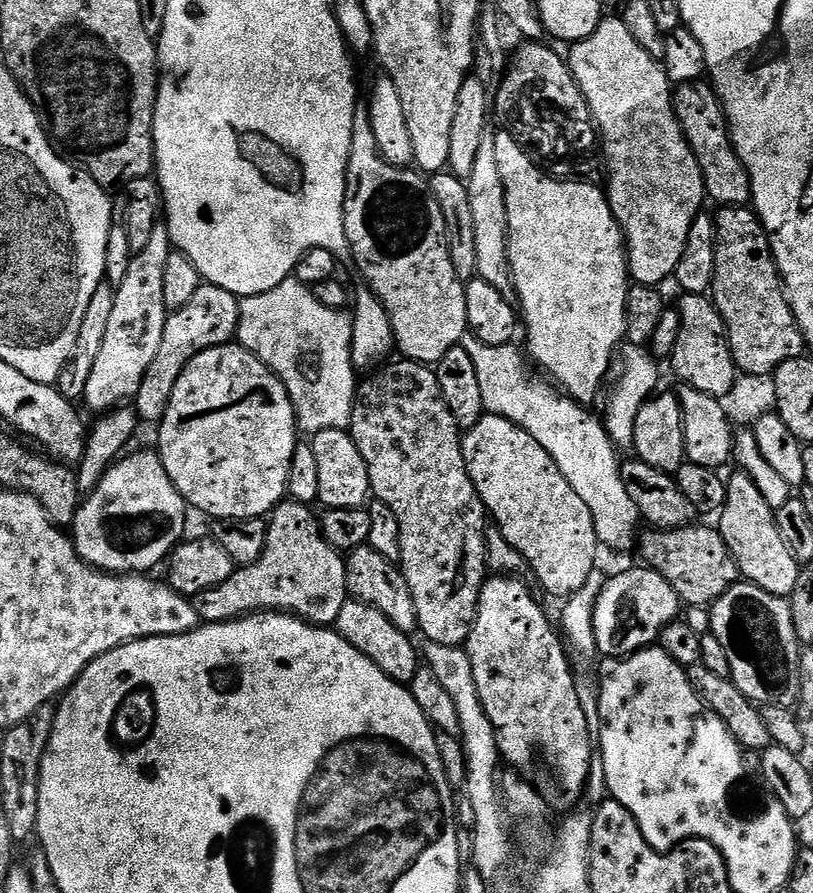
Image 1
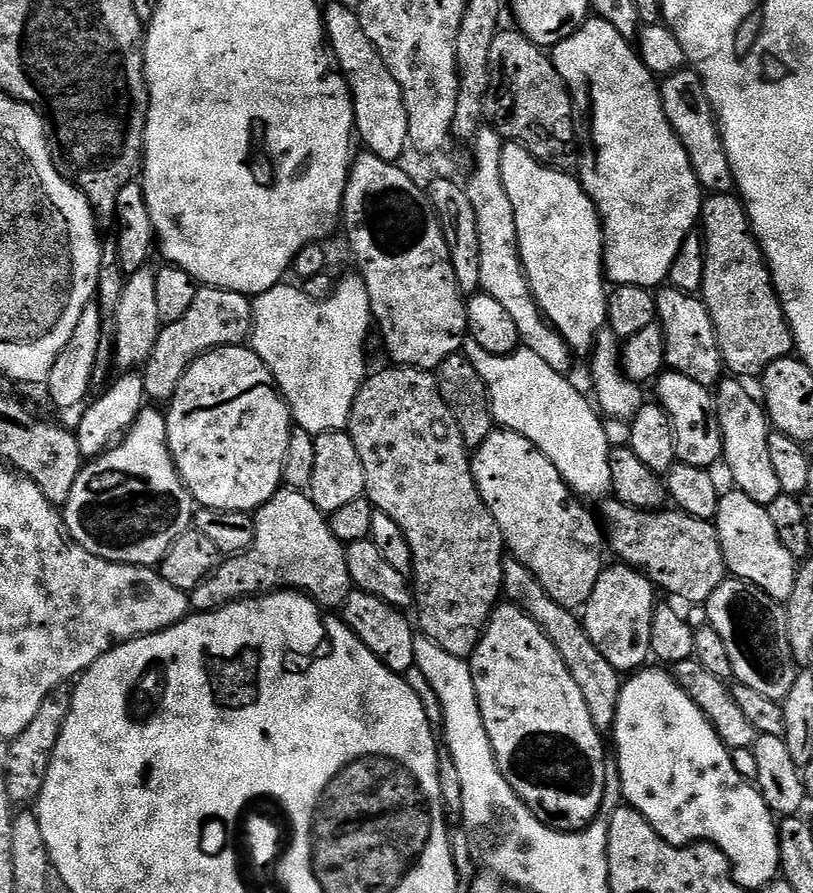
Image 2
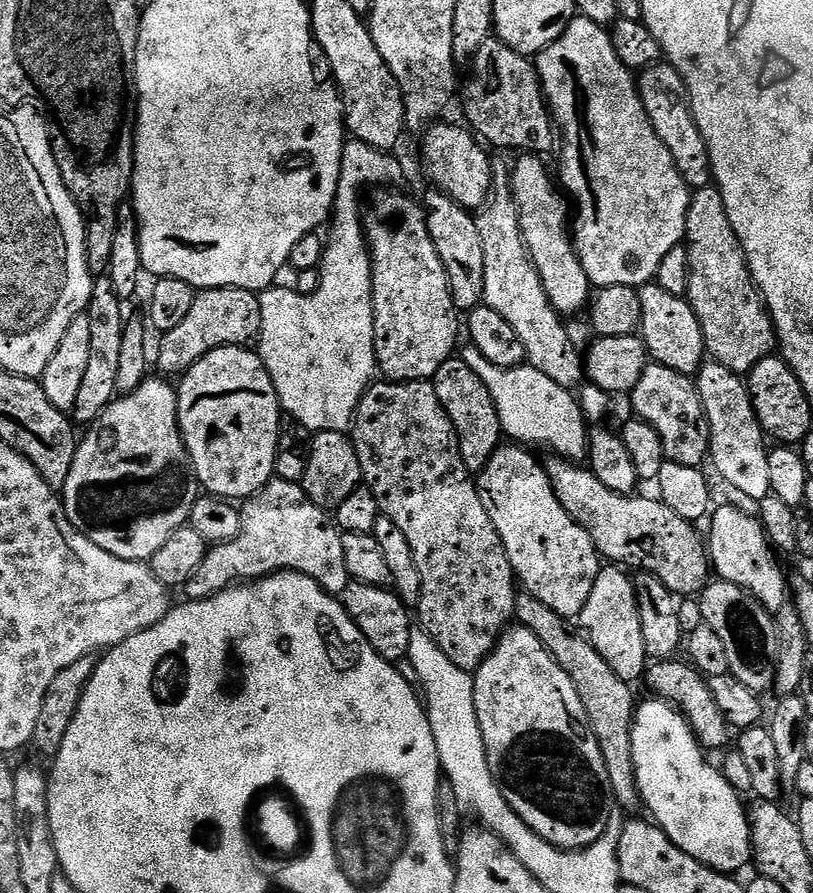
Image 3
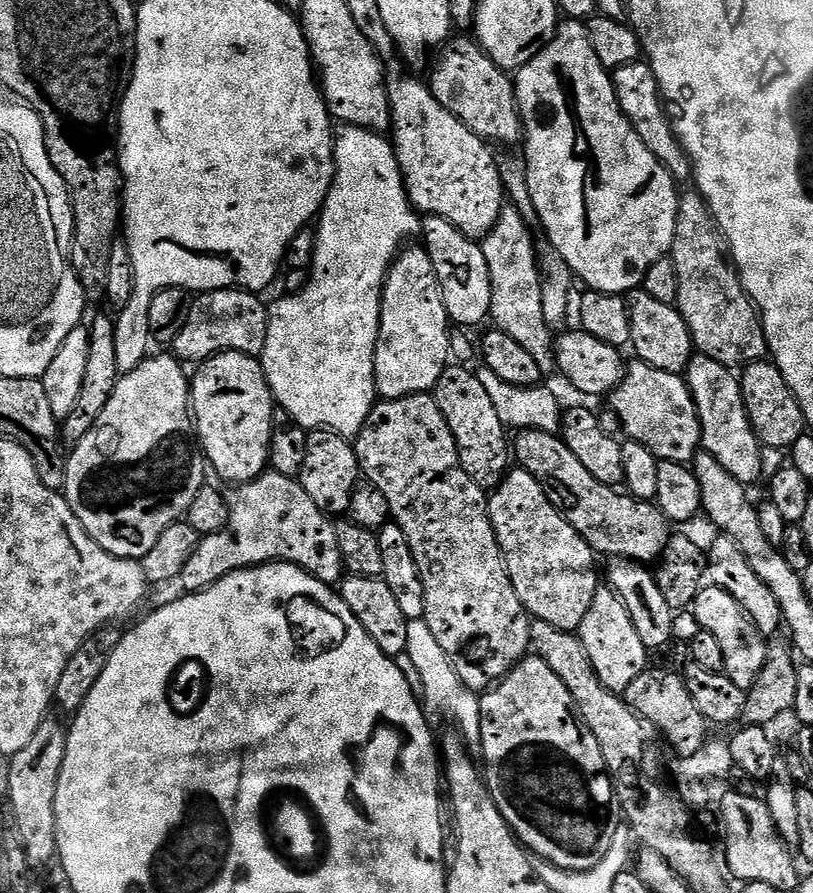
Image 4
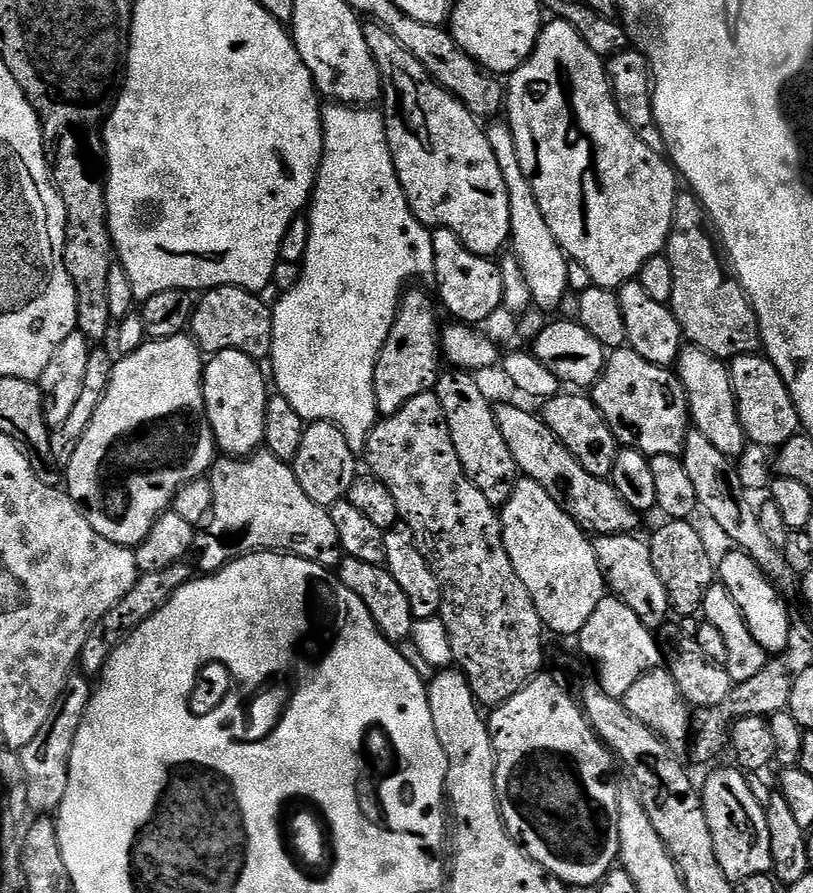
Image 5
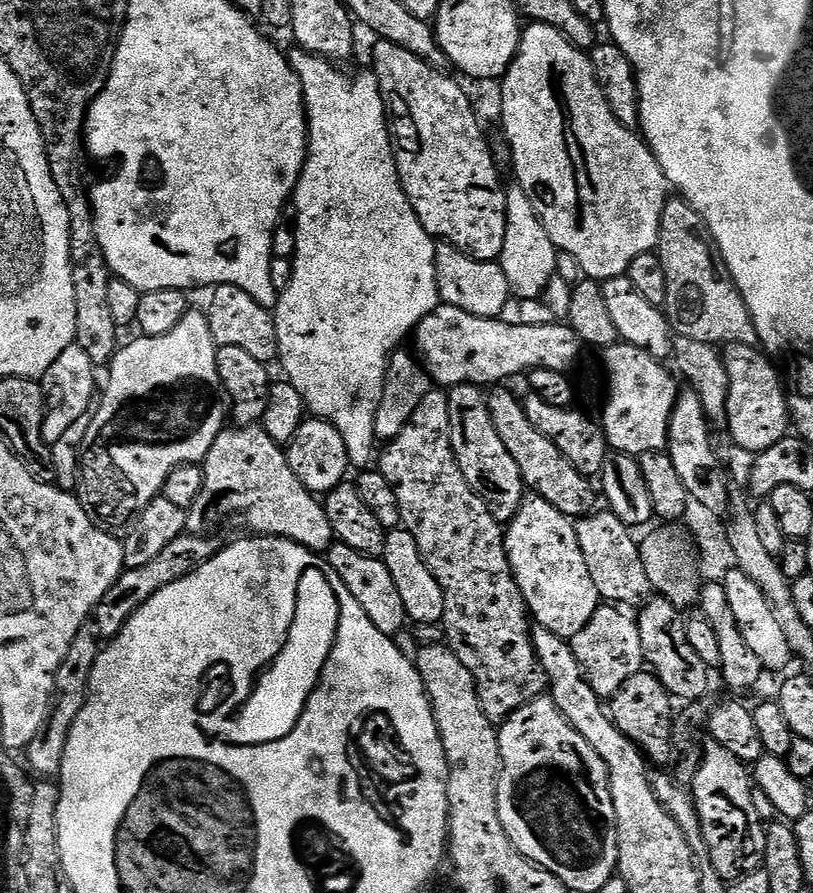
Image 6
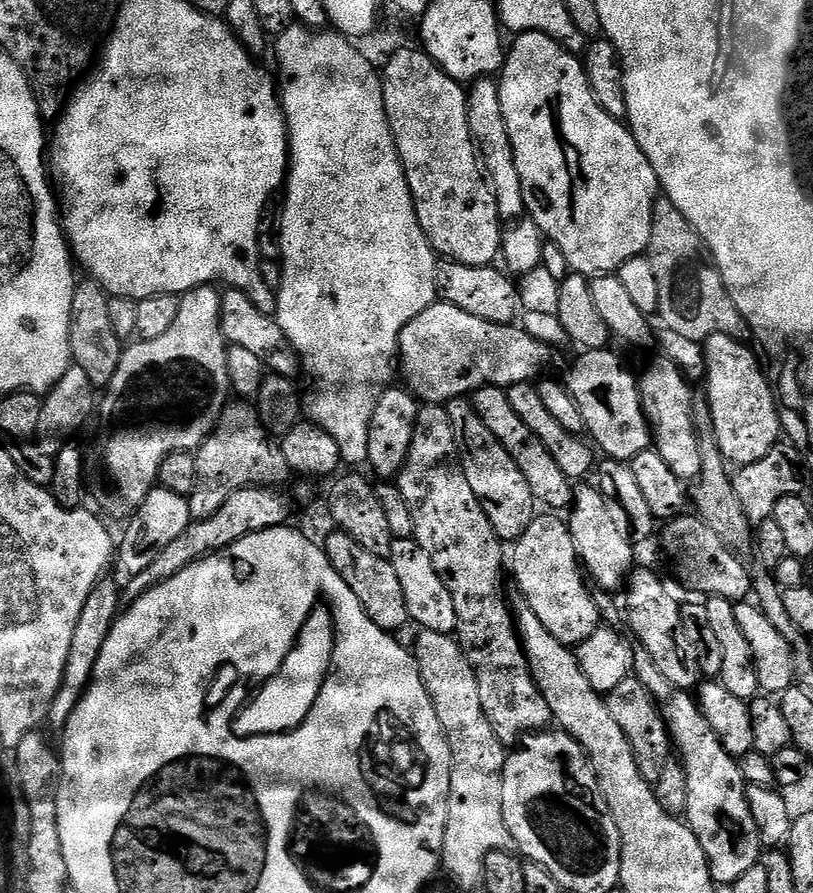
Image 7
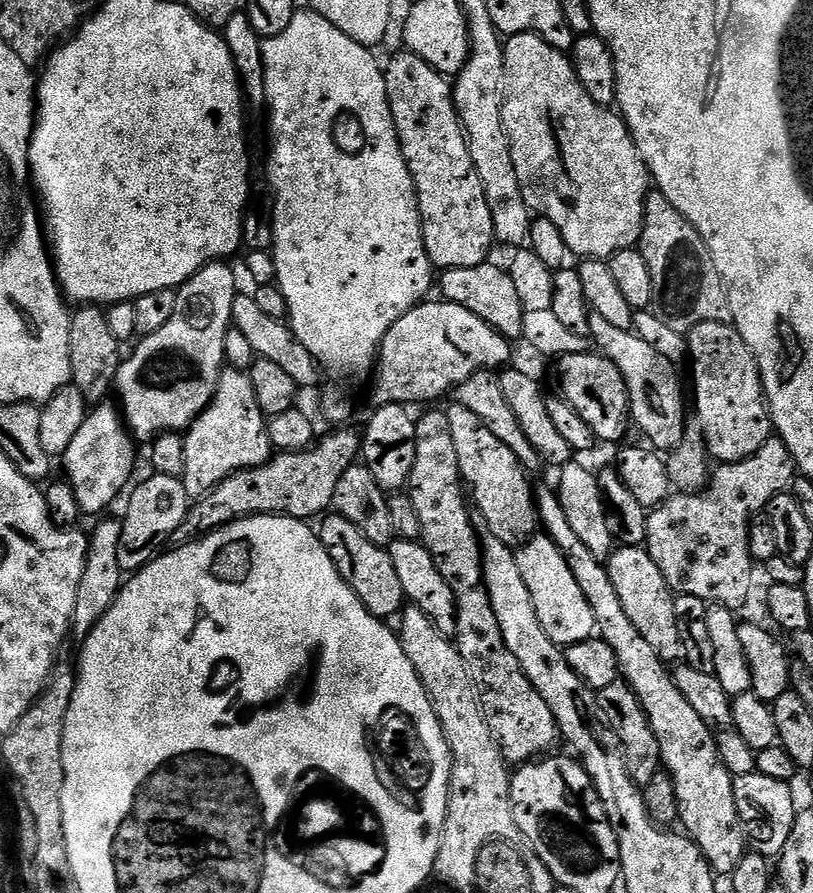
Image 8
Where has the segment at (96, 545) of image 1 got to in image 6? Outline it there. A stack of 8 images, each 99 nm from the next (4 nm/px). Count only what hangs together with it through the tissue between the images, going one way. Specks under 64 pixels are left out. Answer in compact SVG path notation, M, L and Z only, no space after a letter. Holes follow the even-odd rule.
M188 311L182 318L182 322L178 322L178 326L174 326L174 330L170 330L170 334L162 334L162 338L154 338L150 342L144 338L135 339L130 341L125 348L123 345L113 356L112 363L107 369L107 372L109 371L108 385L105 388L103 385L98 407L92 412L90 430L86 430L84 445L80 447L79 502L88 511L88 515L93 520L99 522L108 530L117 530L116 528L120 527L123 529L125 526L131 525L136 517L140 515L140 512L146 510L149 502L155 500L157 496L163 493L164 483L170 474L170 470L174 470L183 464L200 464L203 462L206 454L210 454L210 446L214 446L214 438L218 438L218 434L224 431L226 427L226 421L224 421L224 416L226 420L226 393L224 385L220 383L218 362L216 361L218 345L216 339L210 334L210 322L203 311Z

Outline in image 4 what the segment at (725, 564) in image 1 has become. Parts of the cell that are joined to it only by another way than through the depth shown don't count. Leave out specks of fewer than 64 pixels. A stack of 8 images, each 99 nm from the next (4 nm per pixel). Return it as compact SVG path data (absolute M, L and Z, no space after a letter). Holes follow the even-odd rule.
M525 428L517 431L514 436L514 460L519 467L527 470L544 487L553 504L563 511L570 526L574 526L574 530L578 530L578 534L597 553L605 552L605 557L608 558L656 562L667 550L670 521L664 515L664 511L656 507L651 500L637 500L631 494L625 494L623 491L620 493L620 490L611 484L598 482L598 478L594 478L594 474L590 474L590 470L586 470L586 466L582 466L582 462L578 462L574 450L570 450L570 446L566 446L564 439L556 432L547 432L538 428Z

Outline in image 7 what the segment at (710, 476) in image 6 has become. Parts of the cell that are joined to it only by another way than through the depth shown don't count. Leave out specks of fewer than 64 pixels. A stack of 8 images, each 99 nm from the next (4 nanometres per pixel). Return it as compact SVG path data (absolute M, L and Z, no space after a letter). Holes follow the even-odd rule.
M660 358L639 377L640 396L644 399L644 412L648 415L648 427L652 434L654 451L662 454L666 466L678 474L685 482L692 482L700 475L702 450L700 434L696 424L696 400L692 397L692 388L688 385L689 377L676 363L667 358Z

